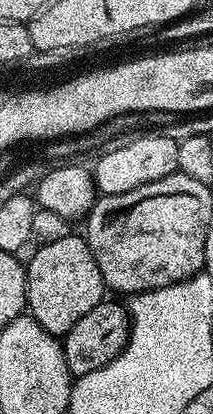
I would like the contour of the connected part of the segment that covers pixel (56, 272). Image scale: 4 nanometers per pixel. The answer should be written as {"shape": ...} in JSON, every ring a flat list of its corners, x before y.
{"shape":[[71,235,47,241,37,246,26,267,26,307,29,316,44,327,44,331,65,335,104,299,107,287,102,282,100,267,88,247,85,236]]}

